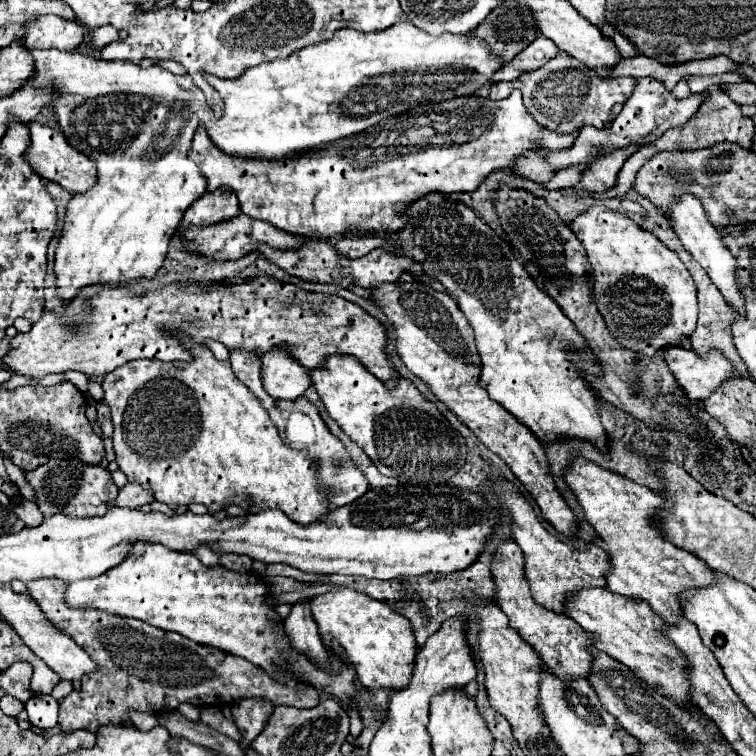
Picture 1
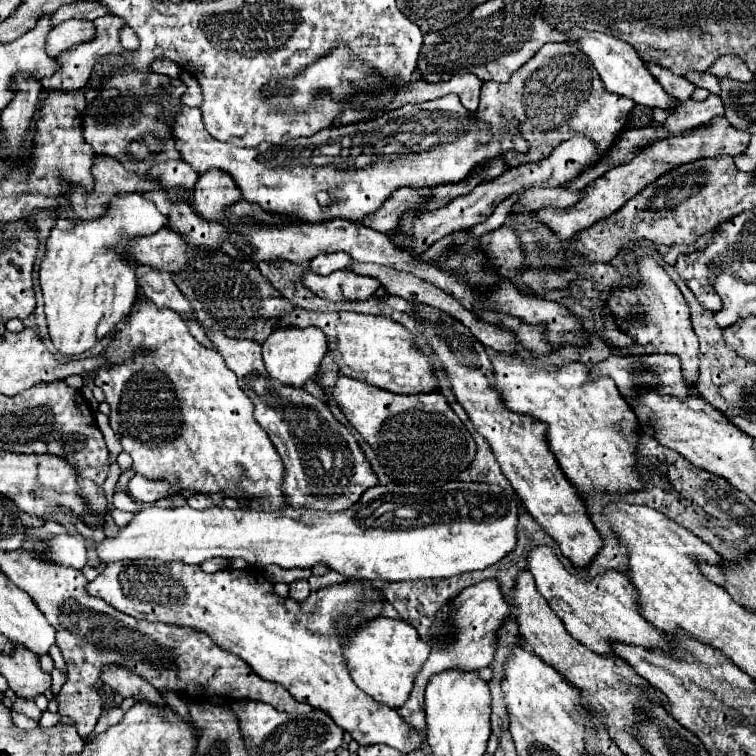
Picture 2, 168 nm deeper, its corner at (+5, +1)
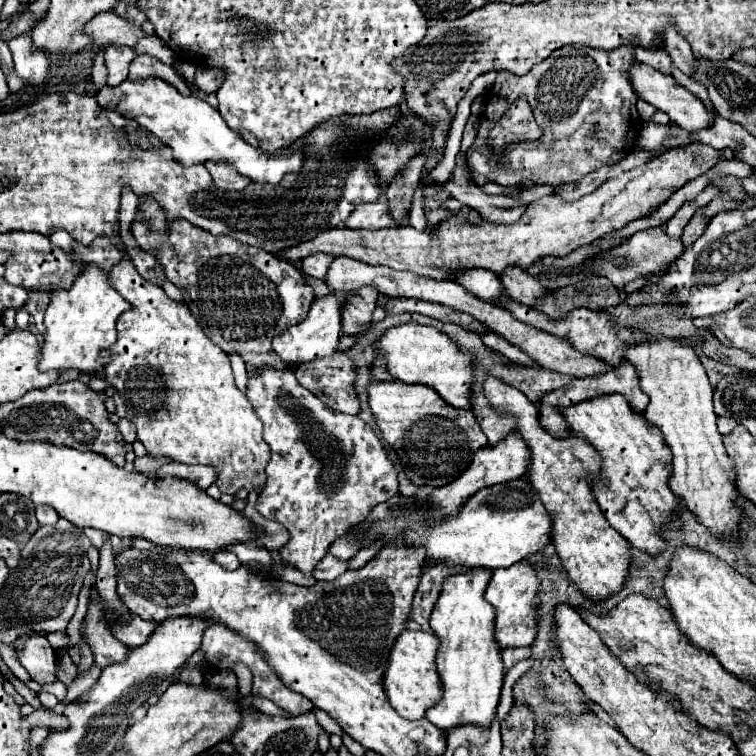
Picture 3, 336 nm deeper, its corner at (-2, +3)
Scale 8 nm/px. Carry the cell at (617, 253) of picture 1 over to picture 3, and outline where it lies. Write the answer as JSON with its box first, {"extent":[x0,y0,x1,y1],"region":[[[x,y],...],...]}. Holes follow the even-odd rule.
{"extent":[624,335,740,537],"region":[[[650,335],[652,341],[642,341],[638,345],[626,345],[624,357],[636,365],[640,375],[640,387],[650,397],[650,405],[644,411],[644,417],[650,425],[656,425],[662,431],[662,437],[672,451],[672,477],[670,489],[674,495],[682,497],[688,509],[704,523],[712,533],[722,537],[734,537],[736,525],[740,519],[740,493],[732,485],[732,459],[726,455],[722,435],[716,429],[716,413],[712,407],[712,387],[706,377],[706,369],[698,353],[690,345],[682,345],[678,339],[666,335]]]}

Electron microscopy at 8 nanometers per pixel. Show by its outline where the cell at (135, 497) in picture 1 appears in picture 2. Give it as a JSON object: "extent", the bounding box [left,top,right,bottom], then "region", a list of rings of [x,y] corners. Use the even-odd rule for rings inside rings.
{"extent":[129,475,169,503],"region":[[[135,475],[129,481],[129,495],[139,503],[153,503],[169,497],[169,483],[151,481],[151,479],[145,479],[143,475]]]}

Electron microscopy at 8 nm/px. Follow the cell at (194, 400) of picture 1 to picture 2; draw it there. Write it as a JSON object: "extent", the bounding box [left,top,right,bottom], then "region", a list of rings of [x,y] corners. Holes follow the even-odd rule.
{"extent":[95,299,285,511],"region":[[[137,299],[125,325],[111,333],[107,355],[117,367],[99,367],[95,385],[103,389],[111,405],[111,427],[123,451],[133,457],[133,469],[139,475],[177,483],[183,491],[191,487],[201,493],[233,493],[251,509],[275,511],[285,507],[285,497],[281,495],[283,463],[263,427],[253,419],[251,399],[239,389],[237,377],[225,365],[221,353],[203,347],[189,333],[181,315],[167,307],[153,307],[149,299]],[[133,347],[149,347],[149,355],[133,355]]]}

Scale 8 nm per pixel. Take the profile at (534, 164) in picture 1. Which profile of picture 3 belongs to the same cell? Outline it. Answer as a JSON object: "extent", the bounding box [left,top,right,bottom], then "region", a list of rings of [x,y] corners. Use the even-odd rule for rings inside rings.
{"extent":[346,197,396,229],"region":[[[380,197],[374,203],[358,205],[356,211],[346,219],[346,227],[350,229],[384,229],[396,225],[394,217],[388,211],[388,201]]]}

